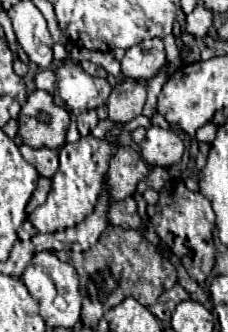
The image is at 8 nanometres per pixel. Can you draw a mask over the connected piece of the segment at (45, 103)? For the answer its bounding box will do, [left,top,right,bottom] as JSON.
[18,90,68,150]

